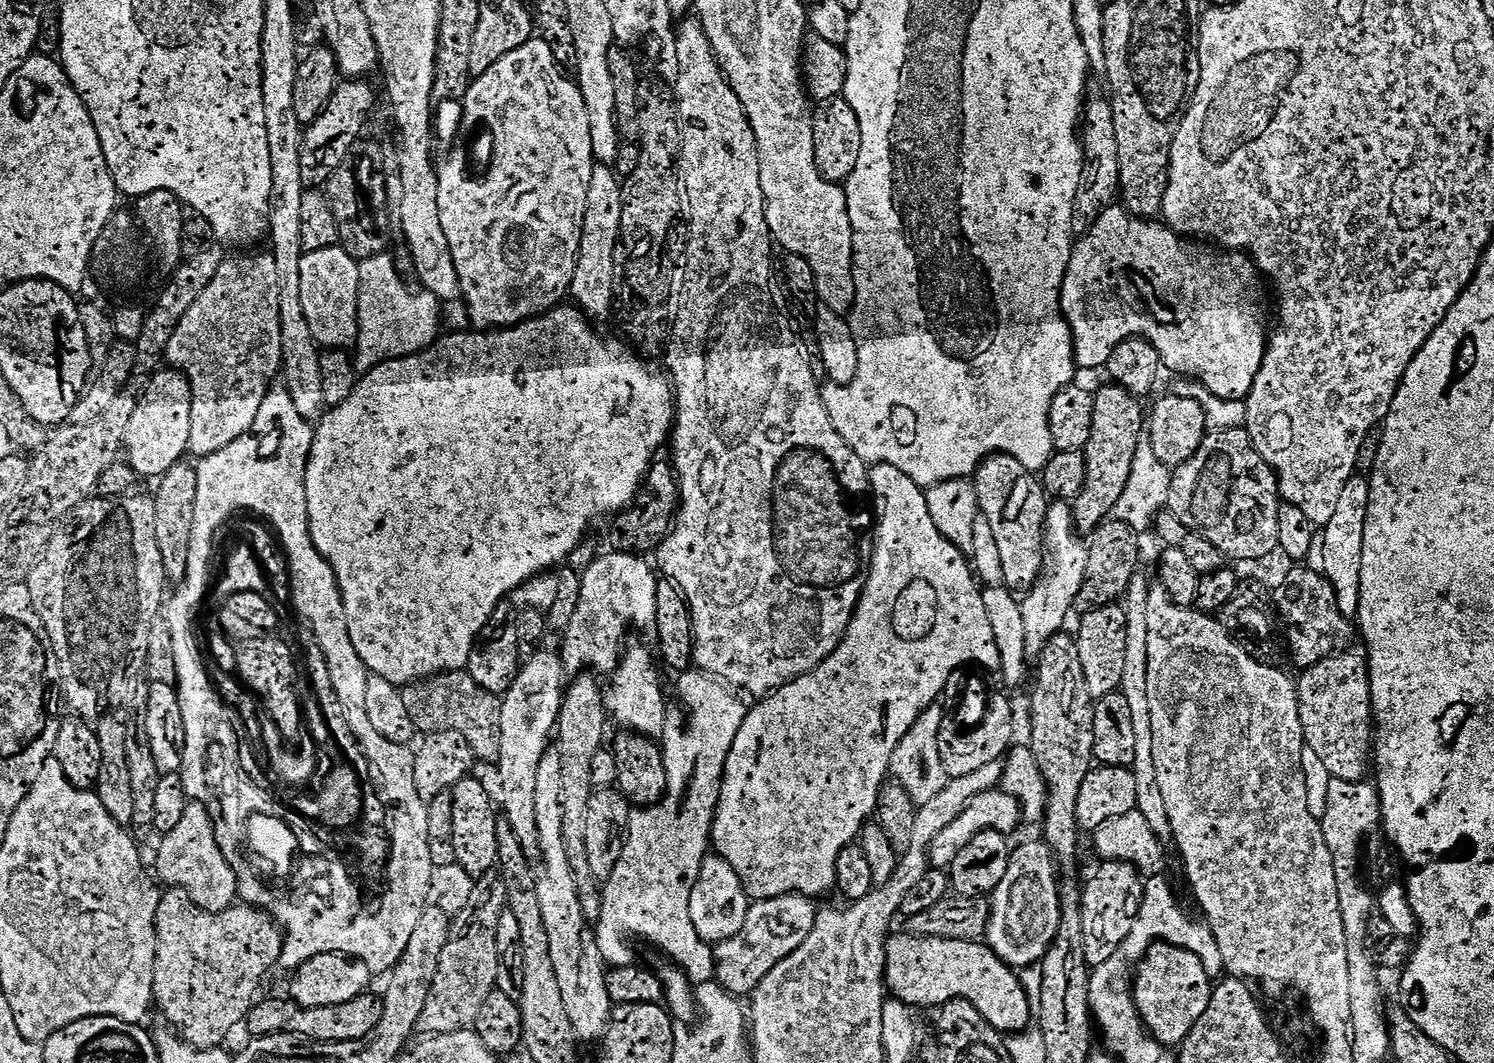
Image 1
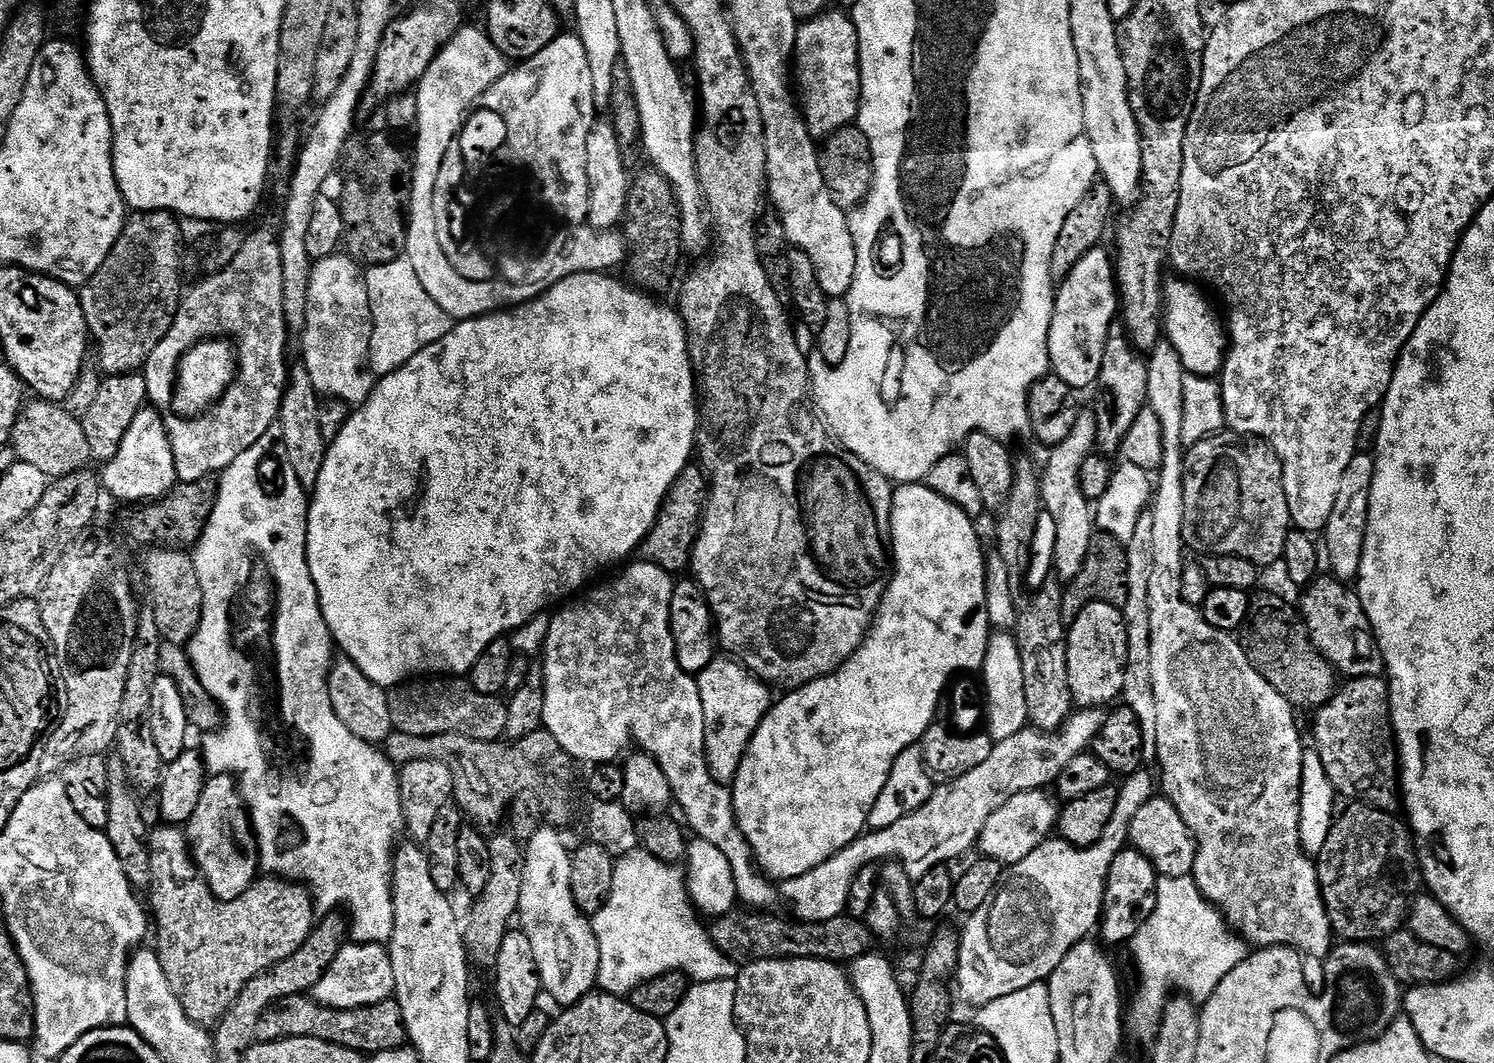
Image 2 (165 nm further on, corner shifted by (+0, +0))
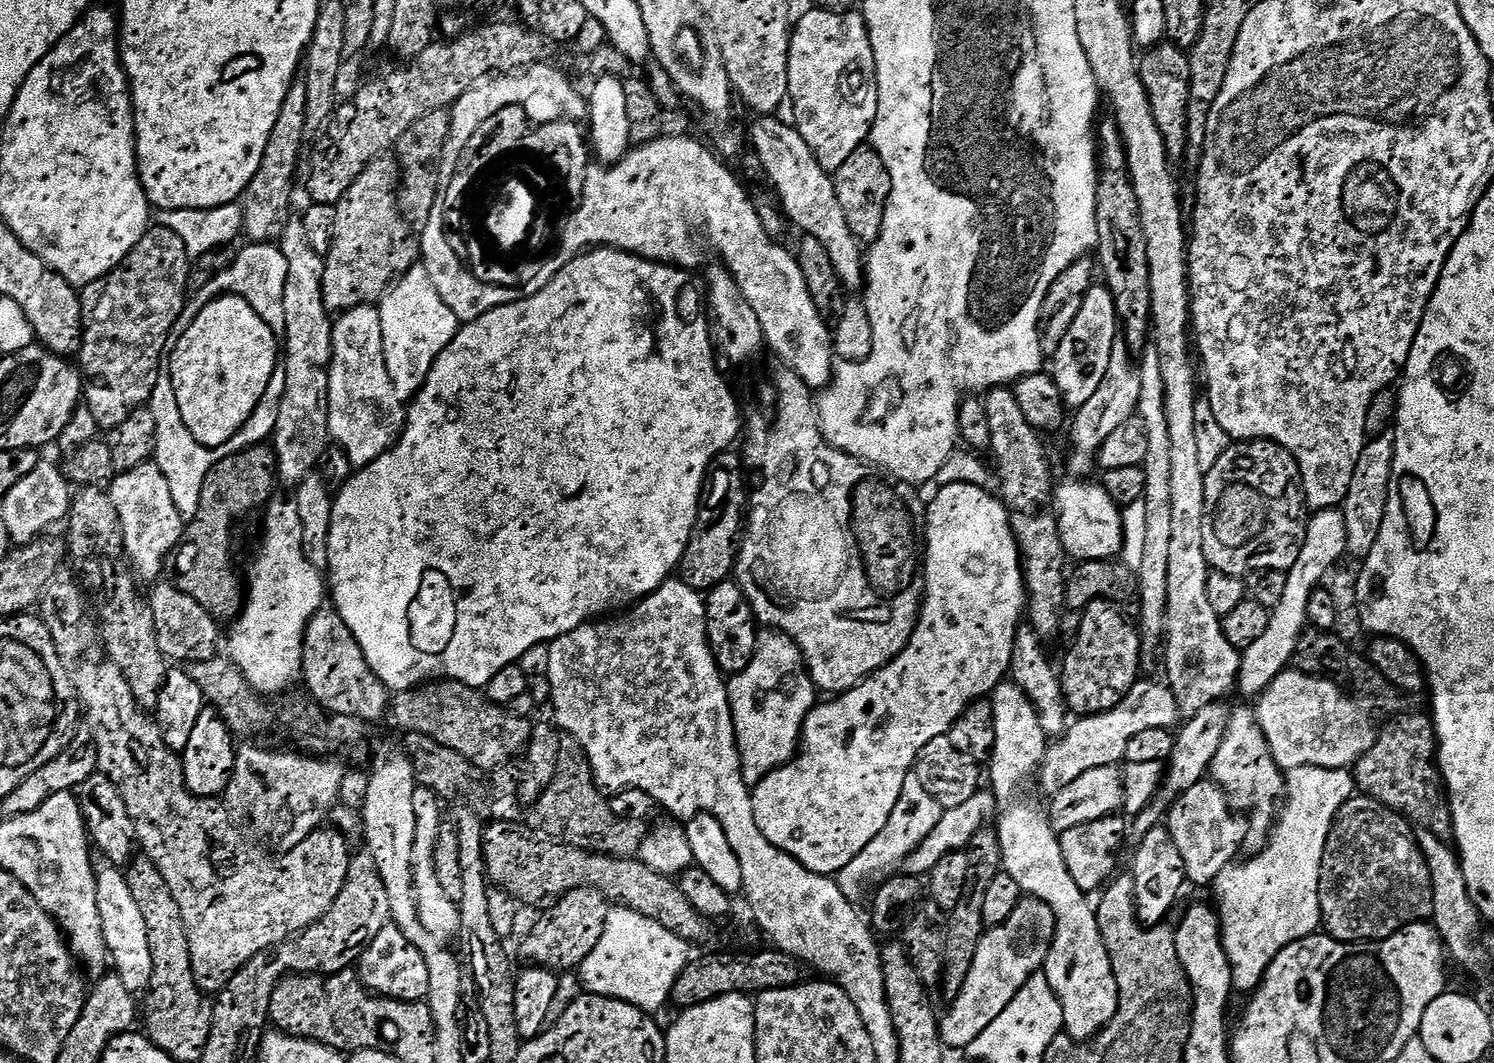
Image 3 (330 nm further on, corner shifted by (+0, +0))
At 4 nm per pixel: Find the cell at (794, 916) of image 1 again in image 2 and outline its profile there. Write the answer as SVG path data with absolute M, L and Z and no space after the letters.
M1085 708L1073 711L1068 723L1062 725L1057 731L1044 732L1040 728L1029 726L1018 734L999 741L993 747L990 758L982 762L982 766L976 766L974 770L970 770L970 774L962 774L962 778L941 783L941 788L939 785L933 791L931 798L918 810L914 810L914 814L906 814L906 818L894 822L894 826L865 831L854 842L850 842L850 846L838 850L838 854L834 854L826 862L814 866L798 878L783 881L779 885L779 893L783 899L785 896L792 903L792 908L800 915L797 917L801 921L817 924L847 913L852 887L864 868L872 868L876 863L879 865L881 862L897 860L906 870L906 874L910 874L912 880L920 881L936 867L951 865L951 860L966 855L971 848L975 849L979 845L980 835L986 822L990 822L990 818L1002 806L1006 806L1006 802L1010 802L1020 792L1035 792L1055 785L1062 772L1070 766L1070 762L1074 762L1074 758L1085 755L1095 745L1096 736L1102 730L1105 719L1105 713L1101 709Z

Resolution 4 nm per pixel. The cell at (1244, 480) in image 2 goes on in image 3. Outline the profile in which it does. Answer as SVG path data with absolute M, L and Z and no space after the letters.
M1249 440L1233 443L1214 462L1209 472L1204 473L1206 490L1206 510L1202 526L1204 556L1209 569L1246 578L1251 572L1278 570L1287 572L1298 562L1306 542L1306 530L1309 517L1306 513L1306 501L1302 495L1300 464L1296 459L1273 440Z

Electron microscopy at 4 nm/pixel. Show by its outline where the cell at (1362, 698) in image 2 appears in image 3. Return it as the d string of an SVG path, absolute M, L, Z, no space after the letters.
M1408 710L1389 720L1392 721L1384 729L1382 727L1379 729L1374 746L1370 746L1370 750L1366 750L1364 757L1354 765L1355 787L1371 800L1382 802L1409 821L1417 825L1420 823L1420 826L1433 832L1435 836L1443 837L1446 826L1452 823L1452 811L1448 809L1446 785L1443 776L1440 775L1438 741L1431 715L1424 713L1423 716L1420 712Z

